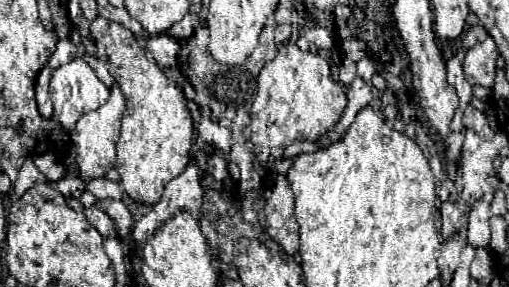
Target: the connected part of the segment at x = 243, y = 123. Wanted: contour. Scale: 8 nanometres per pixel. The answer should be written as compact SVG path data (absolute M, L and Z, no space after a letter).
M201 21L197 25L197 31L185 39L181 43L181 57L179 57L179 73L191 83L191 87L195 89L195 103L197 105L205 105L211 109L211 115L221 123L225 125L229 131L231 131L231 151L227 153L227 161L231 163L237 163L239 167L239 173L241 173L241 187L253 187L257 181L251 179L251 161L249 157L243 153L243 143L249 139L249 107L251 107L251 101L255 97L255 83L257 83L257 75L259 75L259 69L269 63L275 53L277 53L277 47L273 43L273 33L277 29L277 23L271 21L265 25L263 29L263 35L259 37L259 43L255 47L255 51L247 57L247 61L243 65L237 65L237 67L227 67L227 65L219 65L215 63L209 53L207 53L207 43L209 43L209 35L207 35L207 25Z

